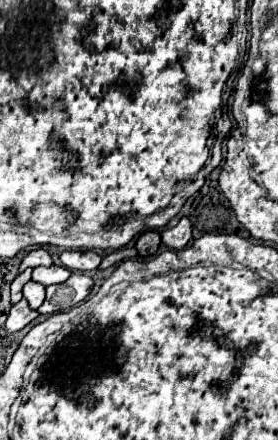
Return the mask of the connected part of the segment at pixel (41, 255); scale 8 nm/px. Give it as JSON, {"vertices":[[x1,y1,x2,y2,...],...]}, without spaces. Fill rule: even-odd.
{"vertices":[[33,249,33,251,29,251,25,255,25,259,21,261,19,271,25,271,27,267,39,267,39,265,43,265,43,267,51,267,53,265,53,259,51,259,51,255,45,249]]}

